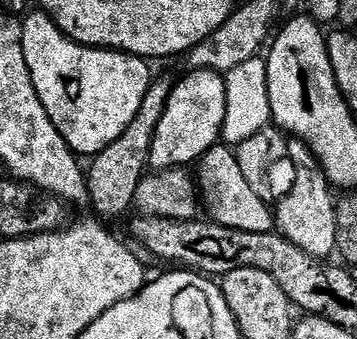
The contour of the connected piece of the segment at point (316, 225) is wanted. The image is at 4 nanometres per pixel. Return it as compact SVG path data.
M292 139L289 143L289 158L293 162L293 170L297 170L297 179L293 182L293 190L285 194L283 200L278 201L273 208L273 224L279 235L284 236L293 246L297 246L310 256L327 258L330 252L336 251L335 239L337 238L337 214L335 205L337 203L336 193L333 185L327 180L323 167L317 162L317 158L309 150L309 146L302 140Z

